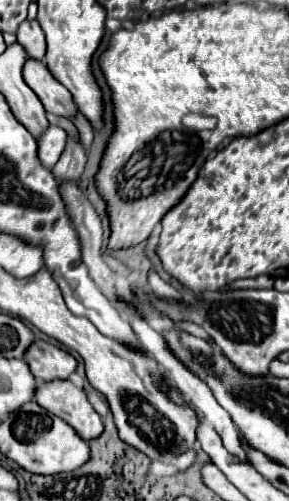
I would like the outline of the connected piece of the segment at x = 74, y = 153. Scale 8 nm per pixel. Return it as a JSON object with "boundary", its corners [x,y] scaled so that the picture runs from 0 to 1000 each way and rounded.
{"boundary":[[[235,273],[235,285],[228,285],[228,297],[221,297],[215,313],[180,333],[180,349],[187,349],[201,369],[235,357],[235,361],[256,361],[277,373],[277,349],[291,341],[291,329],[298,329],[298,301],[291,301],[291,293],[277,285],[256,285]]]}

